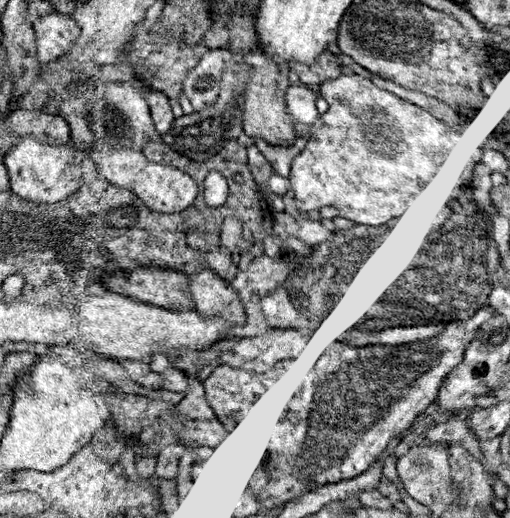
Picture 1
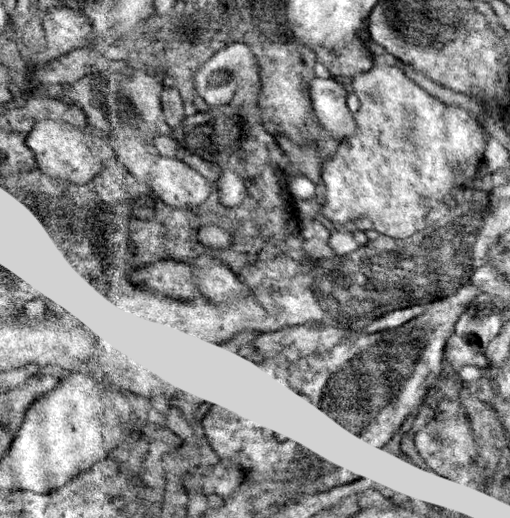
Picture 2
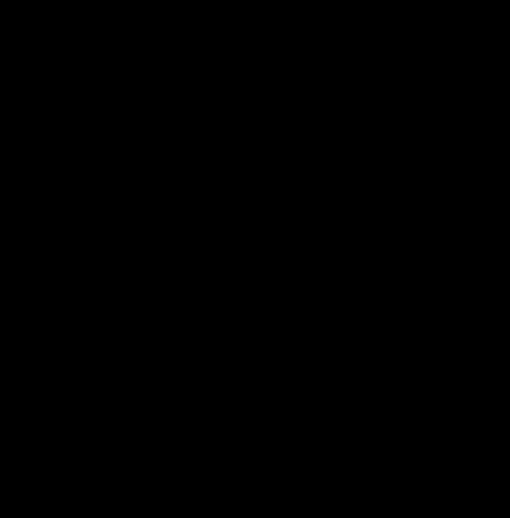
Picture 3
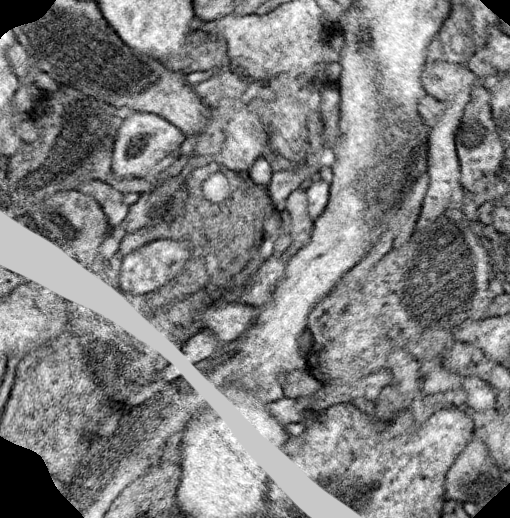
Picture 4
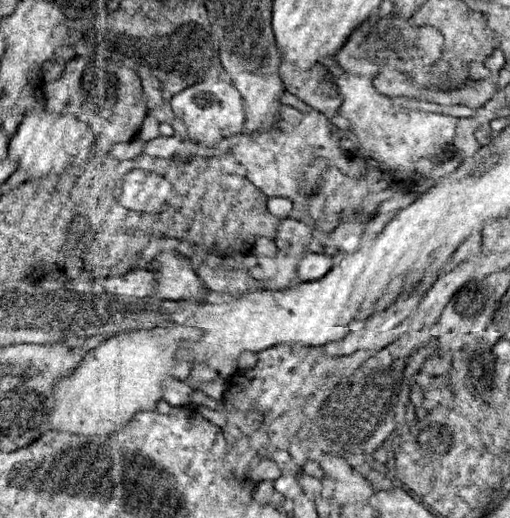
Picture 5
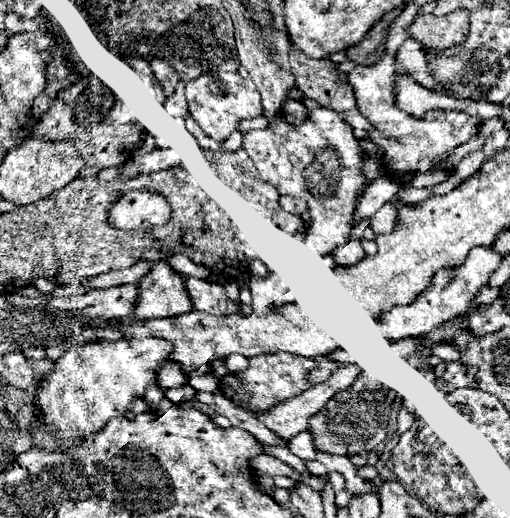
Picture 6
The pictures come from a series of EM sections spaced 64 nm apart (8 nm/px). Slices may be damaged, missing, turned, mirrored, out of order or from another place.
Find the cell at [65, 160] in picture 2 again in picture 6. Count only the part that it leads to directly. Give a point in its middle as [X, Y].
[30, 175]

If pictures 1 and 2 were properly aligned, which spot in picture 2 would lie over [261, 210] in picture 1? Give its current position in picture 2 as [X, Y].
[285, 213]

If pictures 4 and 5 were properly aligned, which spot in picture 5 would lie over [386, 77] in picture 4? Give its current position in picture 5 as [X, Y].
[464, 210]

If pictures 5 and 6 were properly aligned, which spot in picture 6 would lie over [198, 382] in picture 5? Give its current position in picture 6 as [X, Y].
[164, 390]

